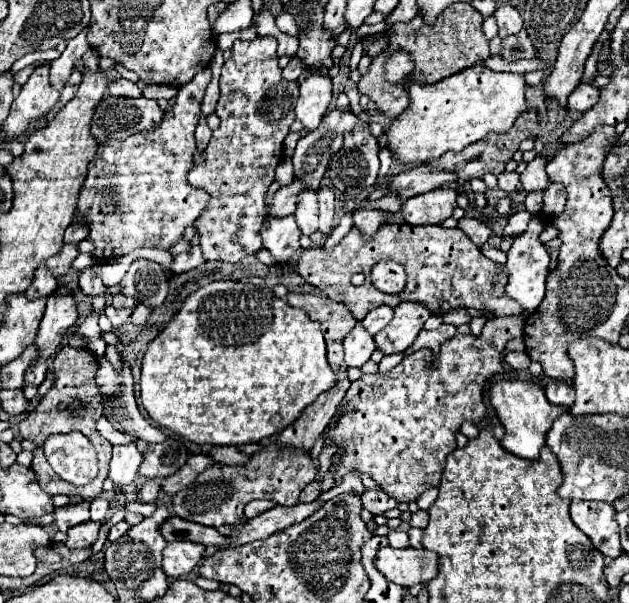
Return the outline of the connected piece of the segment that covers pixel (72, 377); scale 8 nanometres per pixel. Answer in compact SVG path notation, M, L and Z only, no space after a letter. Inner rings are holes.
M63 347L59 351L59 355L55 357L55 365L53 365L53 373L55 373L55 381L51 385L51 389L43 395L41 403L37 405L37 409L33 413L29 413L21 423L19 423L19 431L23 439L31 439L39 445L39 449L33 451L33 465L31 469L37 473L39 485L49 493L49 495L79 495L87 501L99 497L99 493L103 491L103 481L107 479L109 473L109 461L111 461L111 443L107 443L95 429L95 421L103 415L103 397L99 395L99 389L95 387L95 373L97 373L97 357L89 351L89 349L77 349L77 347ZM71 429L81 431L85 437L89 437L89 441L95 445L97 449L97 457L99 457L99 473L97 477L83 487L75 487L63 479L57 477L57 473L51 469L51 465L47 463L45 455L43 455L43 441L51 435L51 433L69 433Z

